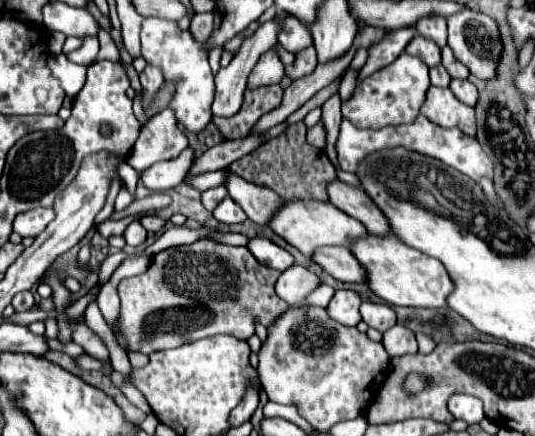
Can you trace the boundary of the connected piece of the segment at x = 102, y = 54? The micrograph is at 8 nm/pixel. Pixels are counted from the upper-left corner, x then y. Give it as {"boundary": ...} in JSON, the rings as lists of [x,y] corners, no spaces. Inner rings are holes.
{"boundary":[[[100,27],[98,33],[98,39],[100,44],[100,50],[97,55],[97,61],[111,60],[121,63],[120,52],[111,38],[110,34]]]}

